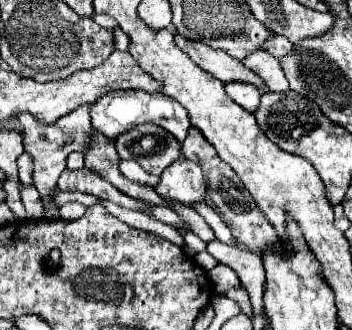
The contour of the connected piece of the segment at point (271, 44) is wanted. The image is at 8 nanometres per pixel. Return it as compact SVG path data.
M273 35L263 44L263 49L273 54L273 56L281 58L281 56L289 56L289 52L293 50L293 44L289 40L285 40L283 36Z

